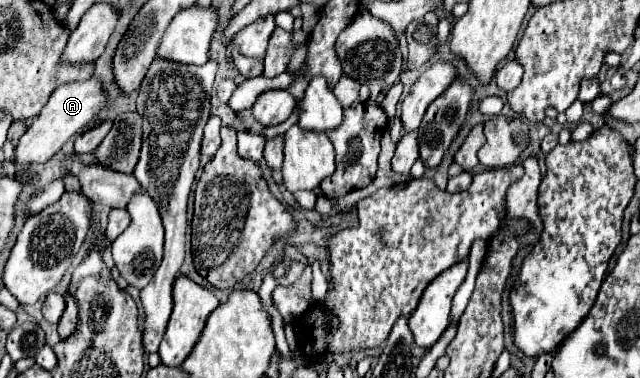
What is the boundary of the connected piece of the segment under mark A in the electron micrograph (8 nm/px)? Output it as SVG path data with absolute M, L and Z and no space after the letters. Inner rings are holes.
M90 77L86 81L72 81L66 85L60 85L50 95L48 103L40 111L40 115L34 119L34 123L28 127L28 131L20 137L16 147L16 161L22 165L28 163L44 163L54 153L62 149L62 145L76 135L80 129L84 129L102 109L110 105L106 91L102 89L102 83L98 77Z

